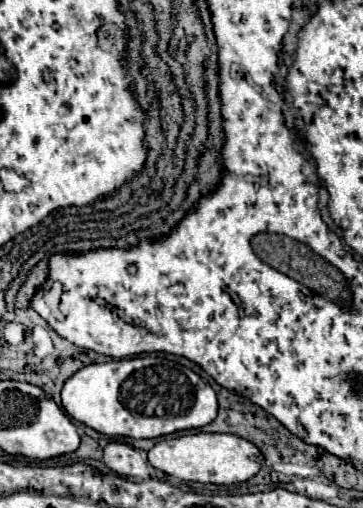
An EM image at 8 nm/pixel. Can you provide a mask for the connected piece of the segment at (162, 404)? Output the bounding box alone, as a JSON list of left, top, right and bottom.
[62,354,218,438]

